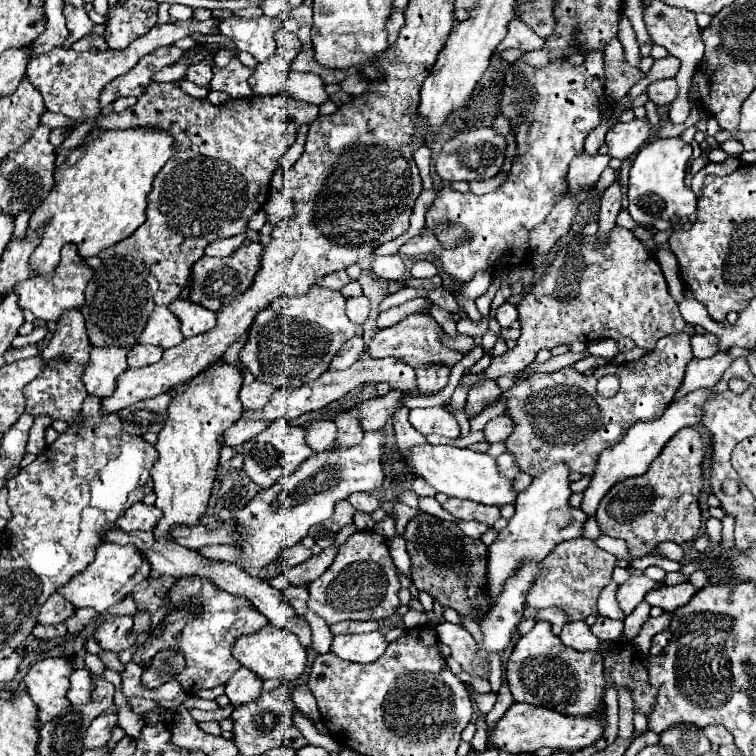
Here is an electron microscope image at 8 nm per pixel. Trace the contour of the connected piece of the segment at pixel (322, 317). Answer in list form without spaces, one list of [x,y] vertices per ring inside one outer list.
[[[311,287],[307,295],[279,297],[271,307],[255,315],[249,341],[241,349],[241,363],[257,381],[273,387],[299,387],[329,369],[331,359],[351,337],[361,337],[363,325],[351,323],[345,315],[345,297],[339,291]]]

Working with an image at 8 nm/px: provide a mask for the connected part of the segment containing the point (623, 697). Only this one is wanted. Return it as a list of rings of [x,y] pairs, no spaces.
[[[619,687],[619,737],[631,739],[633,735],[633,699],[627,687]]]

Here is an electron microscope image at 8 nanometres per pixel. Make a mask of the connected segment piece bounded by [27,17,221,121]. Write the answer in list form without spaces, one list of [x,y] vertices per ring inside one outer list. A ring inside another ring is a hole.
[[[211,17],[207,21],[197,21],[197,19],[187,19],[187,21],[175,21],[175,23],[165,23],[165,25],[155,25],[147,35],[139,37],[133,41],[127,49],[123,51],[83,51],[77,53],[73,49],[65,47],[55,47],[49,53],[43,53],[35,59],[29,61],[27,65],[27,77],[33,83],[33,87],[43,95],[47,111],[53,113],[63,113],[73,121],[83,121],[87,117],[95,117],[101,107],[99,107],[99,91],[113,81],[115,77],[127,73],[135,63],[147,55],[149,51],[155,51],[163,45],[173,45],[175,41],[193,35],[193,33],[203,33],[203,35],[217,35],[219,33],[219,21],[217,17]]]

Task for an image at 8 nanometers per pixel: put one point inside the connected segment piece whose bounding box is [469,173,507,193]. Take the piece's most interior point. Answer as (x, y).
(488, 185)

